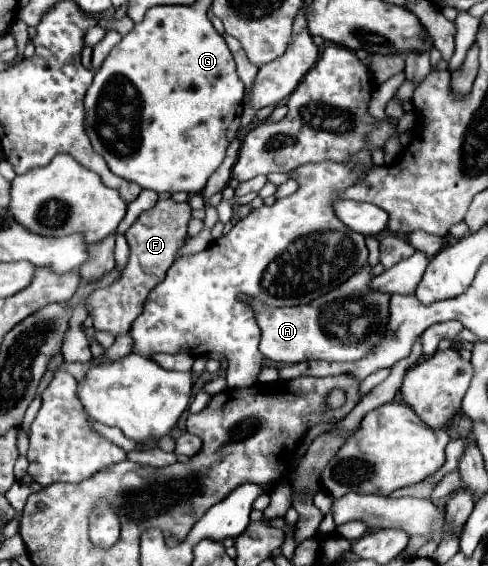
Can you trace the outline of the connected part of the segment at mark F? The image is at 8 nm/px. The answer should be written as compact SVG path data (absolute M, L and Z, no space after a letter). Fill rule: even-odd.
M158 200L154 208L142 212L138 220L130 226L126 232L126 240L130 244L130 260L126 268L122 270L120 280L116 280L112 286L92 292L86 298L86 304L90 306L90 316L94 320L96 330L106 330L112 334L126 334L132 326L132 322L140 316L144 300L148 292L160 284L166 276L166 270L174 264L176 252L182 248L186 240L186 226L190 220L190 204L178 204L174 200Z

